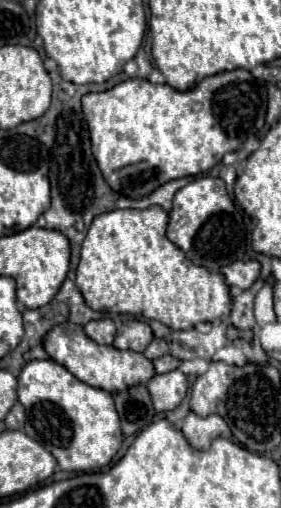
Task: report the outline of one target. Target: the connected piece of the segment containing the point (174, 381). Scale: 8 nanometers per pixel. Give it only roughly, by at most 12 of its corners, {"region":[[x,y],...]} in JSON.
{"region":[[179,370],[147,382],[155,412],[173,410],[187,394]]}

